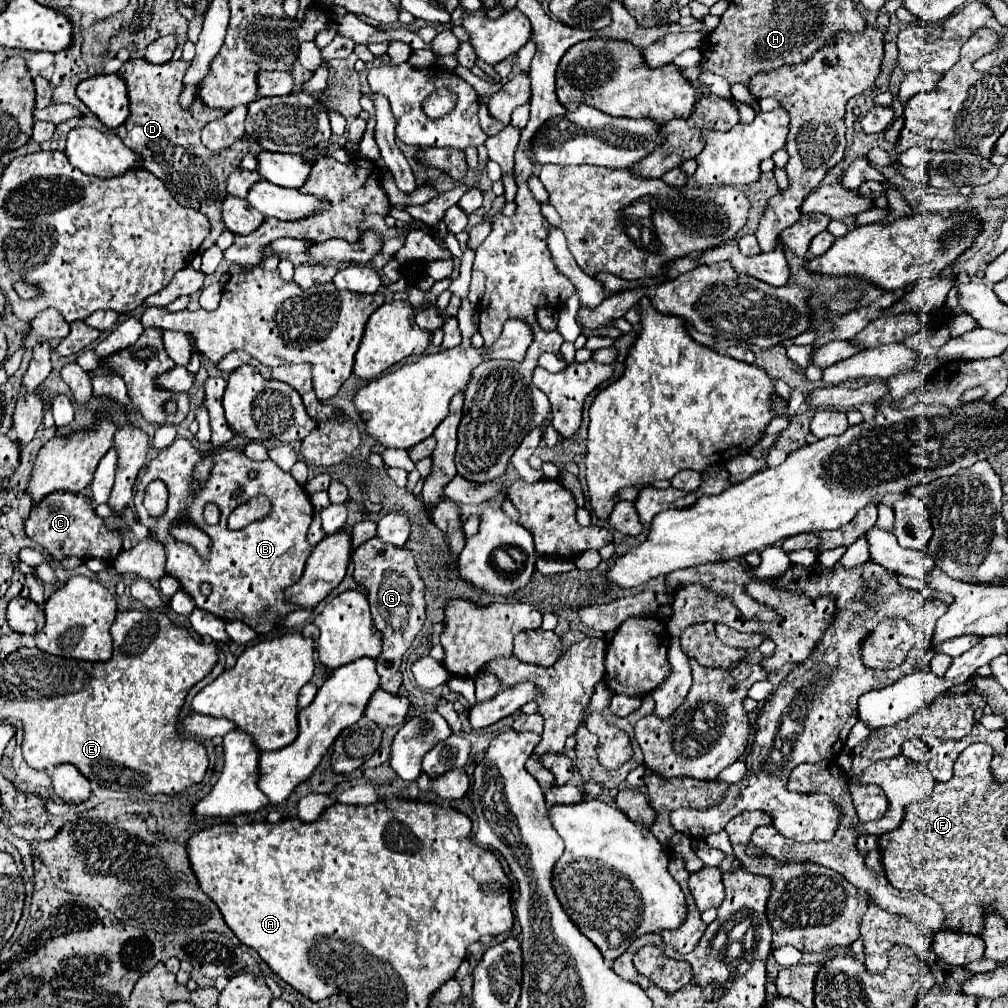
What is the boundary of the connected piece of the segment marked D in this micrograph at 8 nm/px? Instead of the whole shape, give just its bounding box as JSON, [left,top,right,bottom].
[119,57,249,253]

